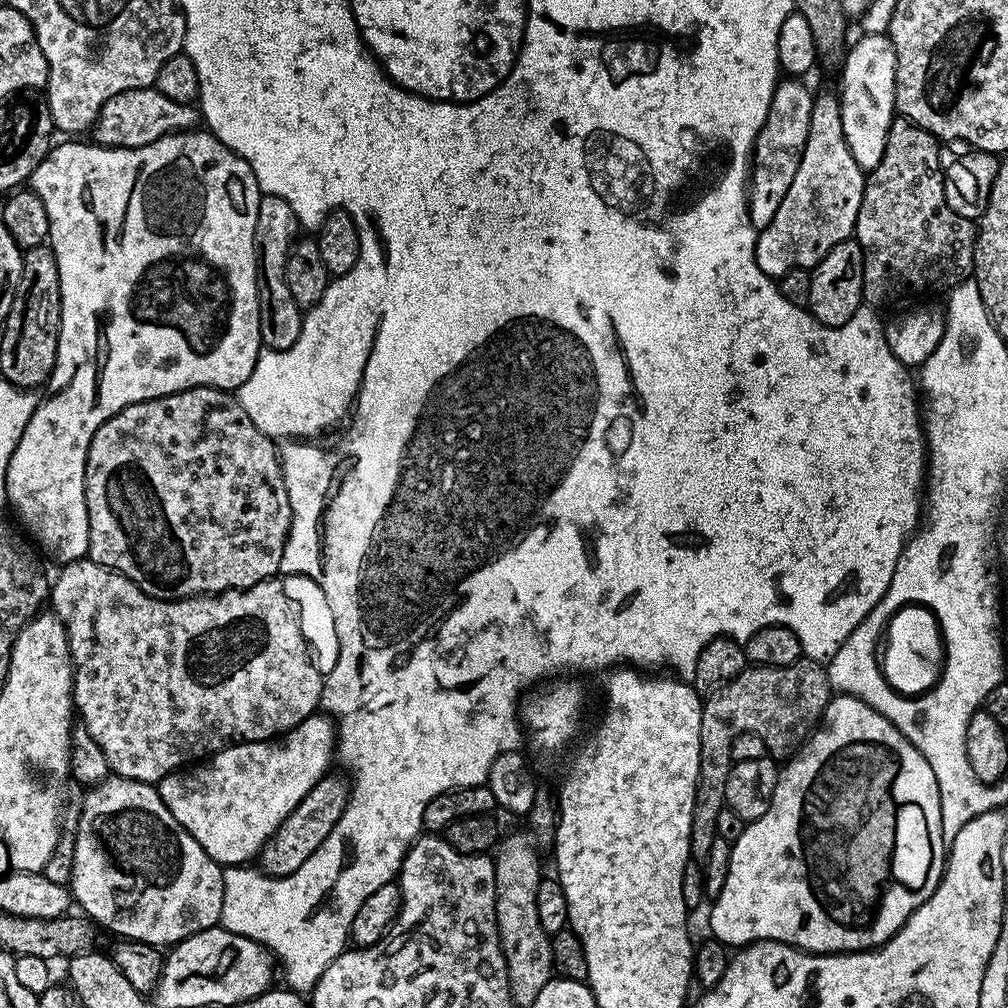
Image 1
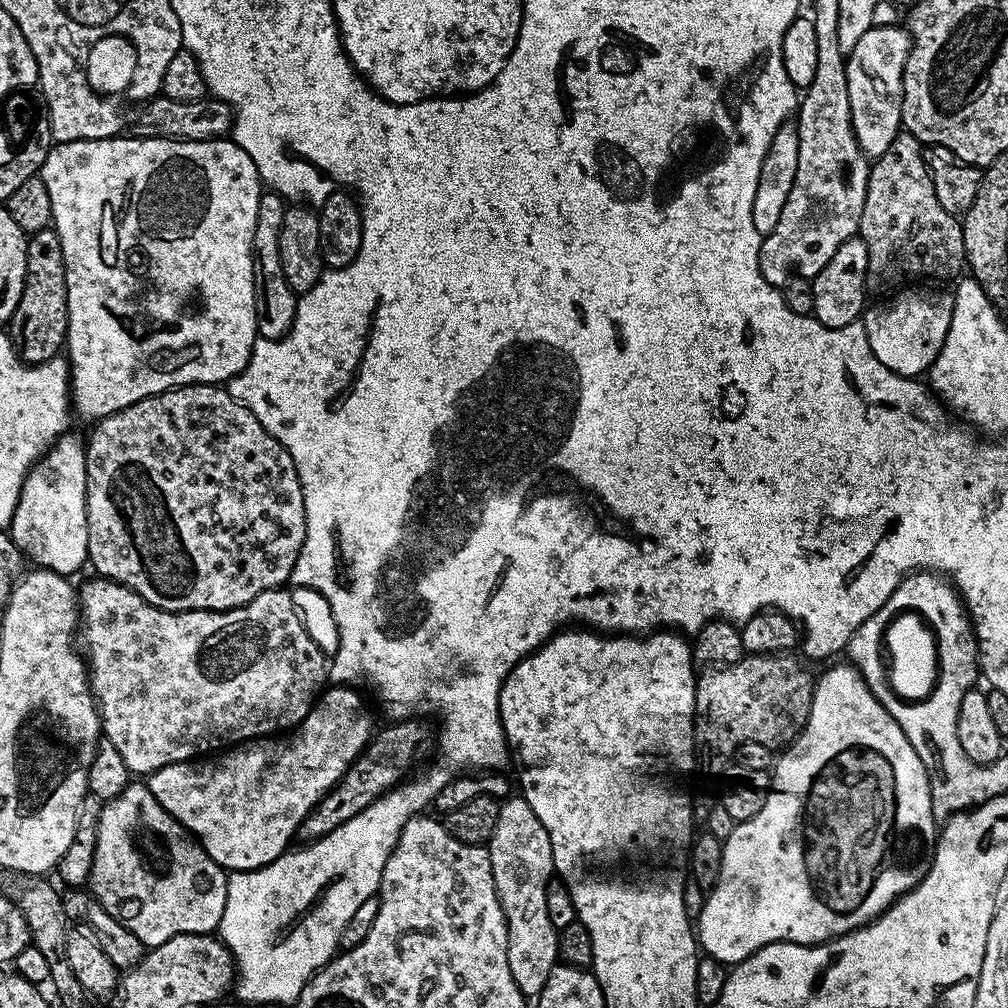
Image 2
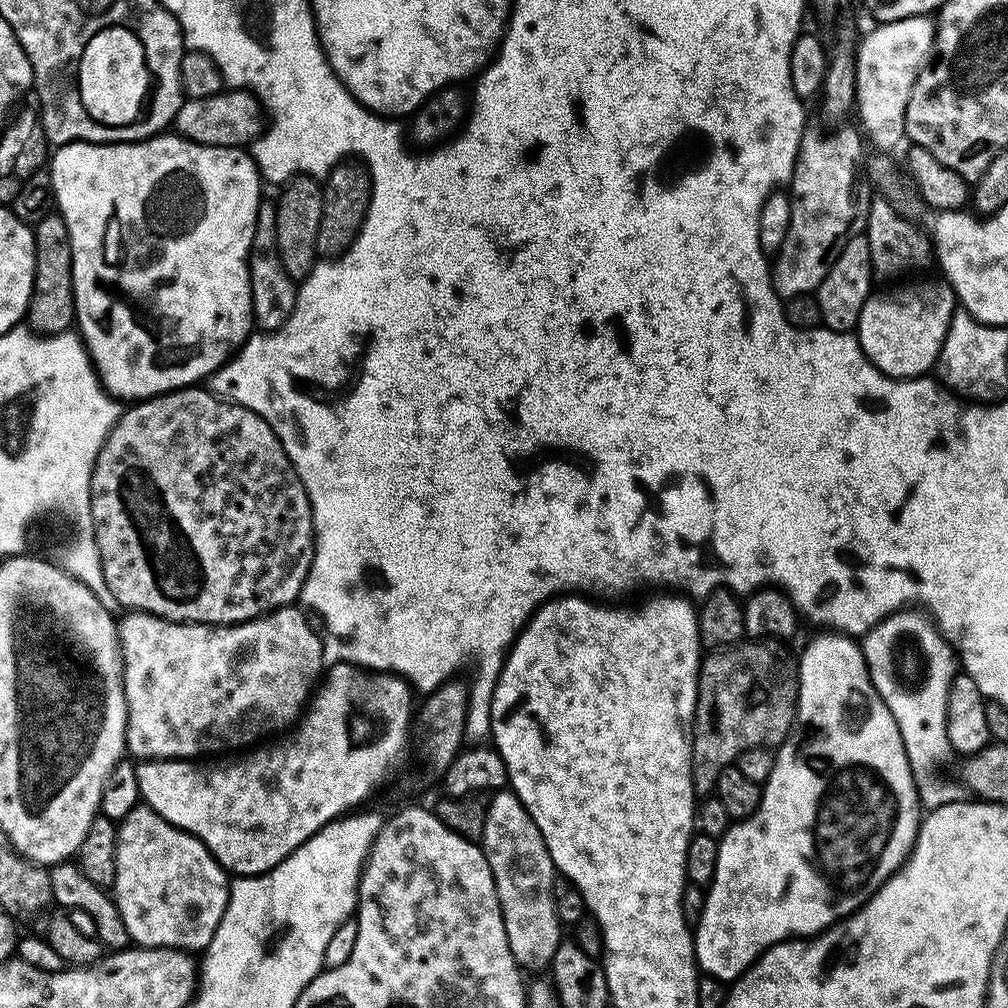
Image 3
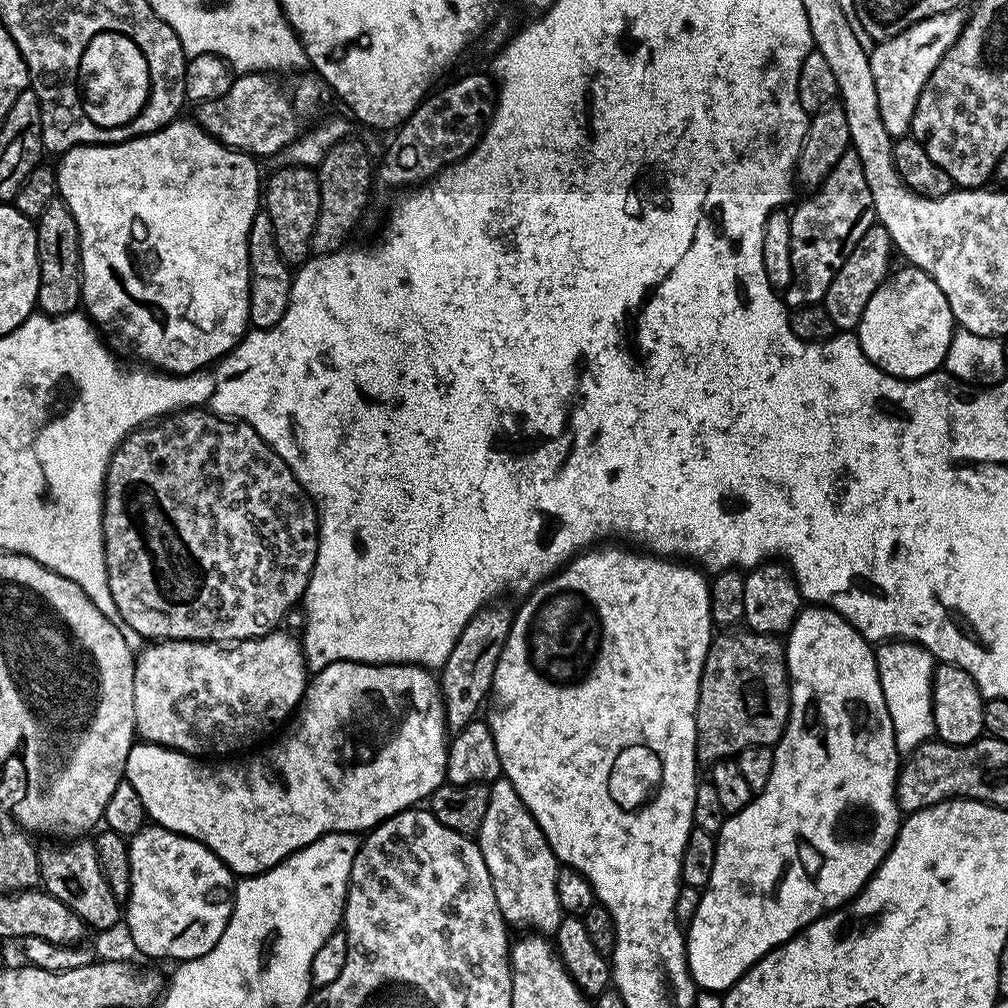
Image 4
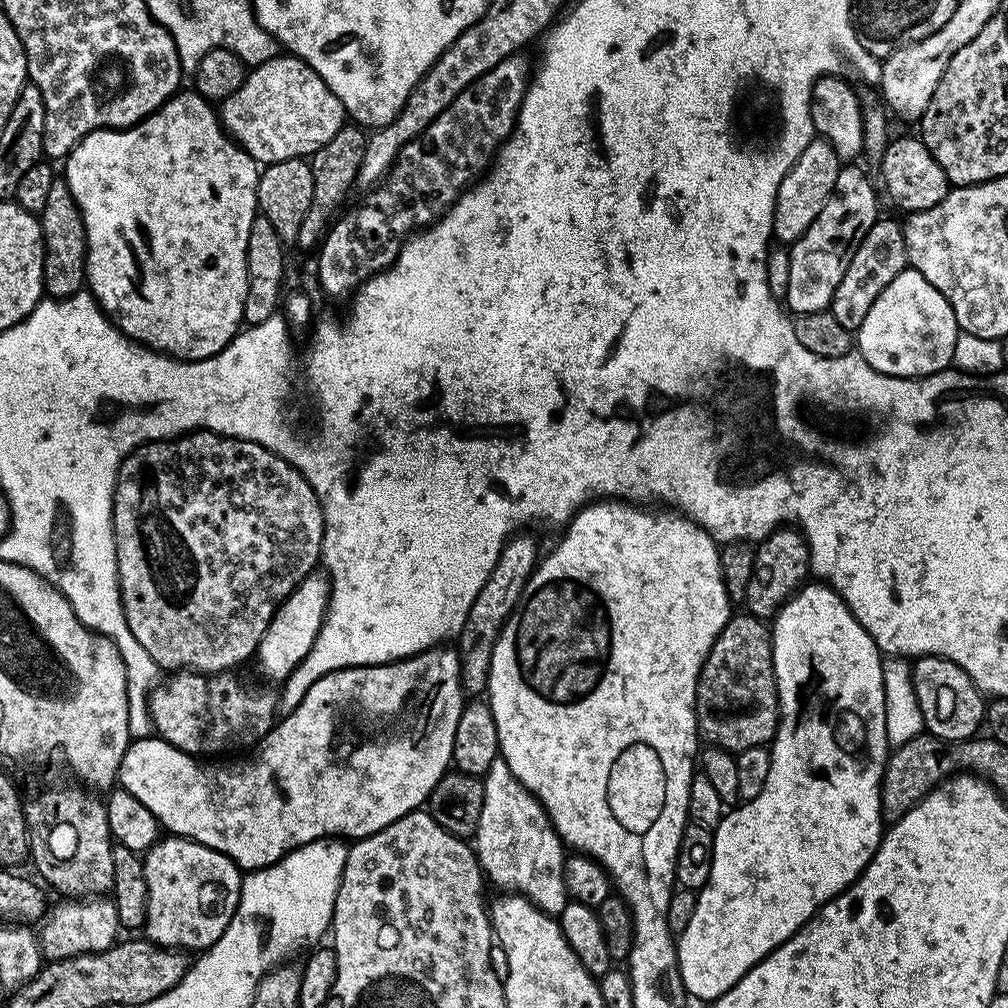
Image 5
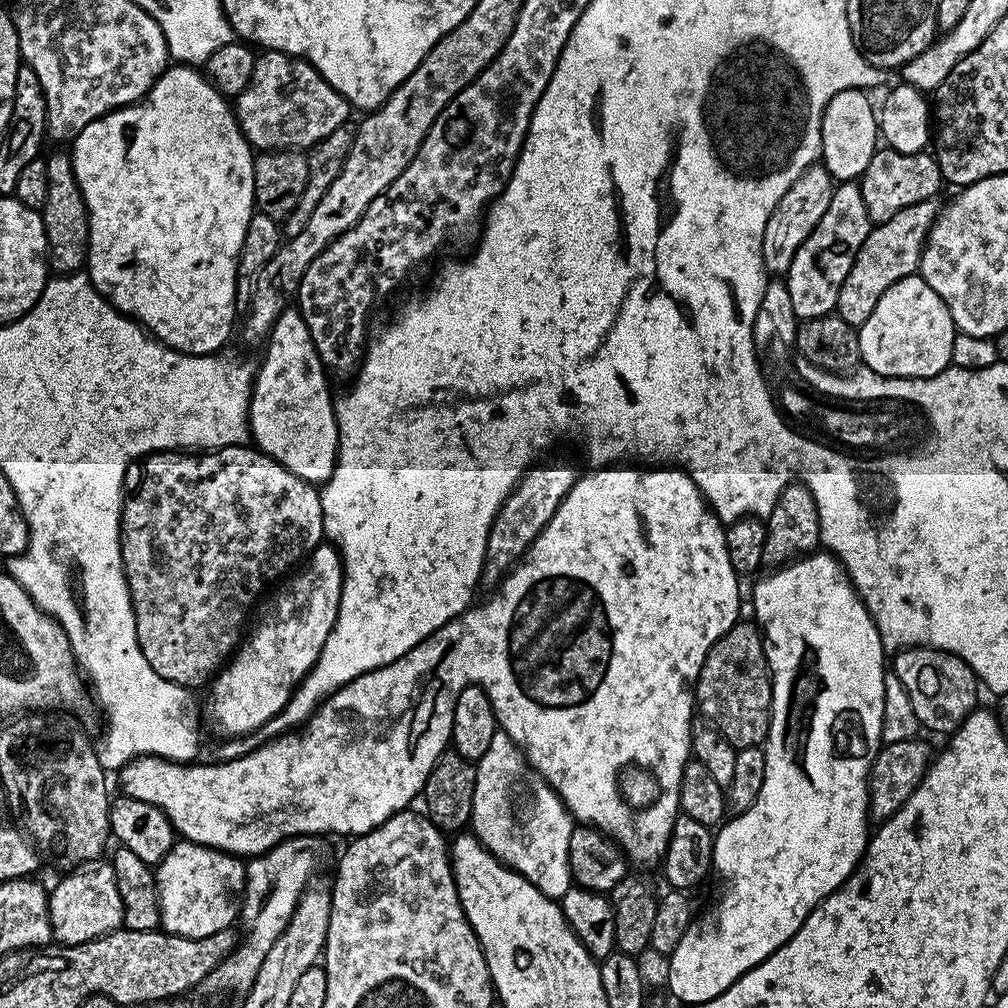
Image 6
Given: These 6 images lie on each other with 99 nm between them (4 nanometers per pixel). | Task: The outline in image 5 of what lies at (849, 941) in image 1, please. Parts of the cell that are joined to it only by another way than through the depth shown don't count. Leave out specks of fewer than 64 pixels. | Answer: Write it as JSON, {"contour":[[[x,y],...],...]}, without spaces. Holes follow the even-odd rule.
{"contour":[[[809,582],[799,592],[795,592],[776,613],[771,621],[770,631],[776,689],[780,699],[780,724],[776,728],[776,735],[770,741],[770,774],[766,777],[766,786],[762,794],[758,794],[758,798],[745,800],[739,806],[725,811],[722,822],[714,829],[714,866],[710,866],[710,878],[706,886],[696,892],[696,905],[694,915],[690,917],[690,926],[686,926],[686,930],[679,933],[676,941],[678,966],[685,993],[689,997],[697,996],[698,999],[708,1002],[715,1002],[719,996],[730,991],[752,967],[764,960],[779,944],[785,944],[826,902],[846,891],[864,873],[864,867],[879,850],[886,831],[880,805],[880,783],[884,777],[884,764],[890,755],[890,742],[886,738],[886,706],[882,682],[884,660],[880,647],[874,642],[874,638],[870,638],[870,634],[866,634],[866,630],[860,625],[858,618],[854,618],[843,598],[823,582]]]}

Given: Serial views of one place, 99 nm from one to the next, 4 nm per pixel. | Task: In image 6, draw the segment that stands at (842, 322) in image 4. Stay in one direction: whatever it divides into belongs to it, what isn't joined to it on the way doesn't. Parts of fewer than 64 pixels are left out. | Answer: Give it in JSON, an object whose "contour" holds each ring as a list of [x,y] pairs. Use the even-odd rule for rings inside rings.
{"contour":[[[933,198],[906,206],[906,210],[898,210],[890,222],[882,222],[868,231],[866,242],[862,242],[862,250],[858,250],[854,258],[854,266],[850,266],[850,274],[846,274],[846,282],[842,282],[842,290],[838,290],[835,315],[859,330],[866,318],[870,318],[874,306],[878,306],[878,298],[882,298],[882,294],[886,294],[894,282],[917,275],[928,231],[940,215],[942,204],[938,201]]]}

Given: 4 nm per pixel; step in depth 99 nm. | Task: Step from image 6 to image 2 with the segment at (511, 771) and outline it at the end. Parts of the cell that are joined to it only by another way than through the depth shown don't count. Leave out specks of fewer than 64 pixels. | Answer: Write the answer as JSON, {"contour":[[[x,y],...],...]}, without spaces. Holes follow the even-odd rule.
{"contour":[[[512,794],[501,803],[498,822],[494,825],[494,834],[489,838],[486,847],[490,858],[490,870],[494,874],[498,902],[502,906],[502,914],[506,922],[508,935],[506,962],[510,962],[510,974],[514,974],[514,982],[518,990],[522,990],[526,998],[535,998],[540,995],[542,986],[546,986],[546,978],[550,978],[558,963],[556,941],[558,930],[550,926],[550,913],[546,911],[546,886],[554,878],[550,834],[546,834],[546,826],[542,826],[538,814],[530,810],[530,802],[526,802],[519,794]]]}

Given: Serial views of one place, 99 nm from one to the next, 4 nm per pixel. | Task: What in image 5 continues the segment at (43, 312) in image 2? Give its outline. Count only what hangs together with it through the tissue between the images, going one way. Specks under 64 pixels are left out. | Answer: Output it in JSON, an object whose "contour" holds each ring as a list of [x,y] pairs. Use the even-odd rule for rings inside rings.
{"contour":[[[57,178],[50,182],[46,207],[38,213],[38,219],[40,233],[44,239],[42,274],[45,293],[53,300],[78,294],[85,287],[88,275],[88,239],[80,207],[67,180]]]}

